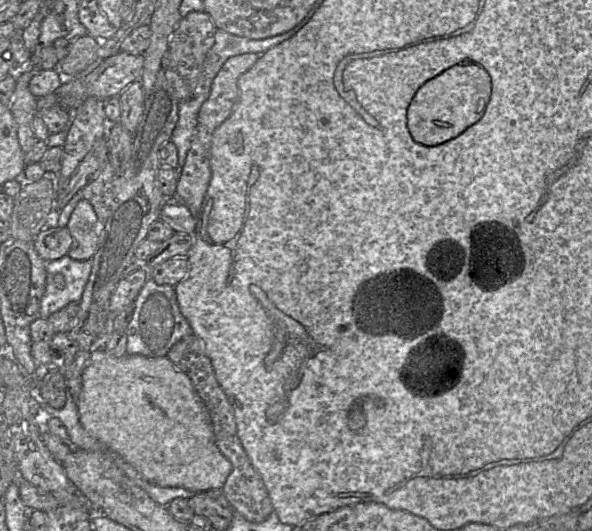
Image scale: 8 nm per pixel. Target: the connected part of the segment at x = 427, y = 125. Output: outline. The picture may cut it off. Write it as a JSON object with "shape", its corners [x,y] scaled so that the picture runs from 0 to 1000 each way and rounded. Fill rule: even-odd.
{"shape":[[[780,113],[718,154],[699,177],[686,211],[686,239],[696,262],[718,277],[755,269],[818,218],[829,192],[831,154],[824,115]]]}

